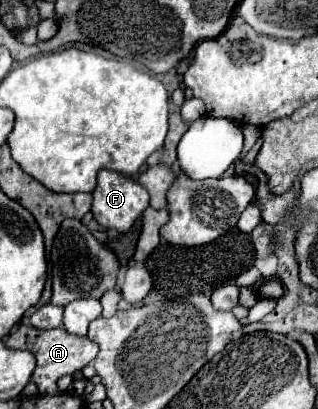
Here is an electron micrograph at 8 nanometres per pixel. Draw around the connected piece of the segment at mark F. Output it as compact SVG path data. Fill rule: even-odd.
M99 171L93 191L93 217L105 229L125 233L149 207L149 193L127 175L115 171Z

